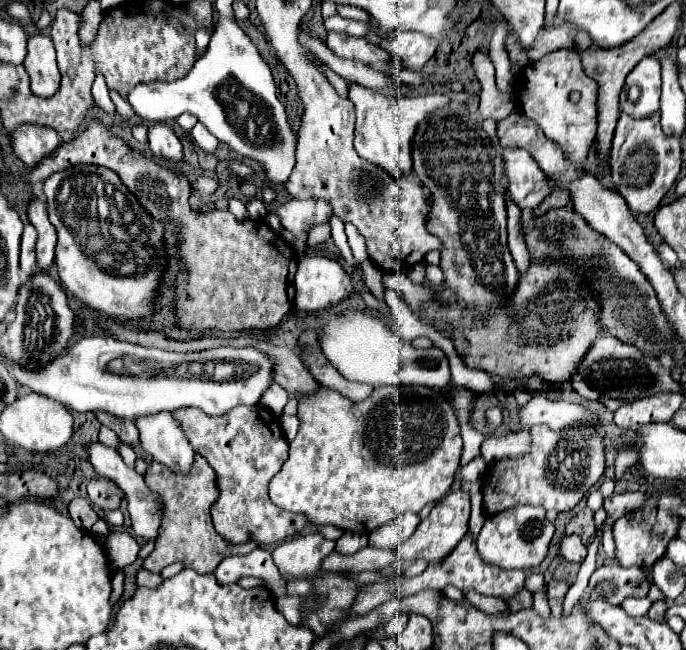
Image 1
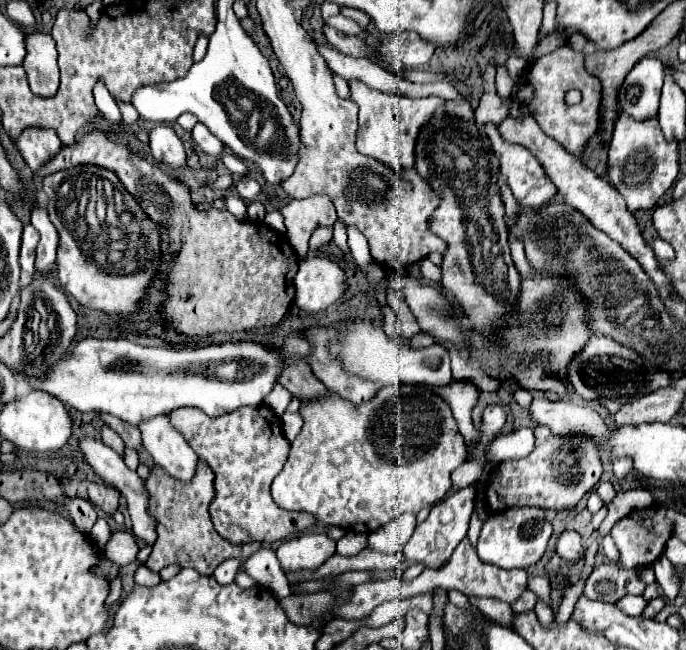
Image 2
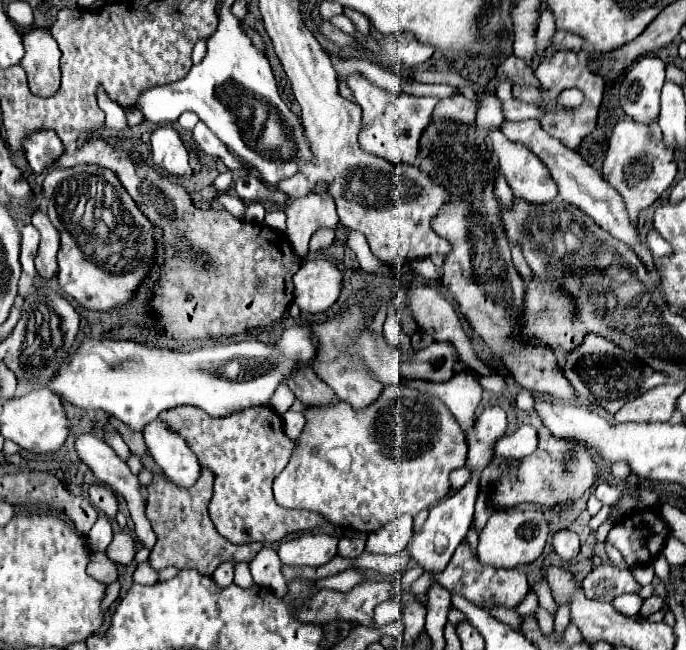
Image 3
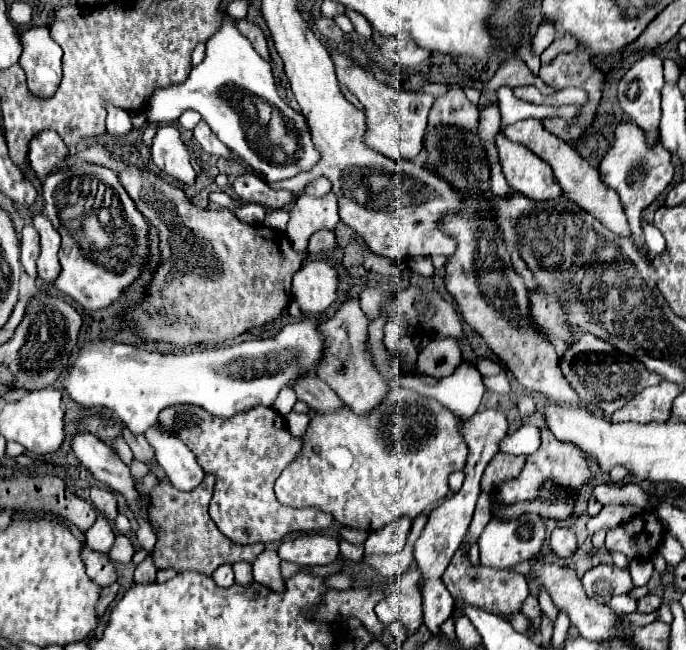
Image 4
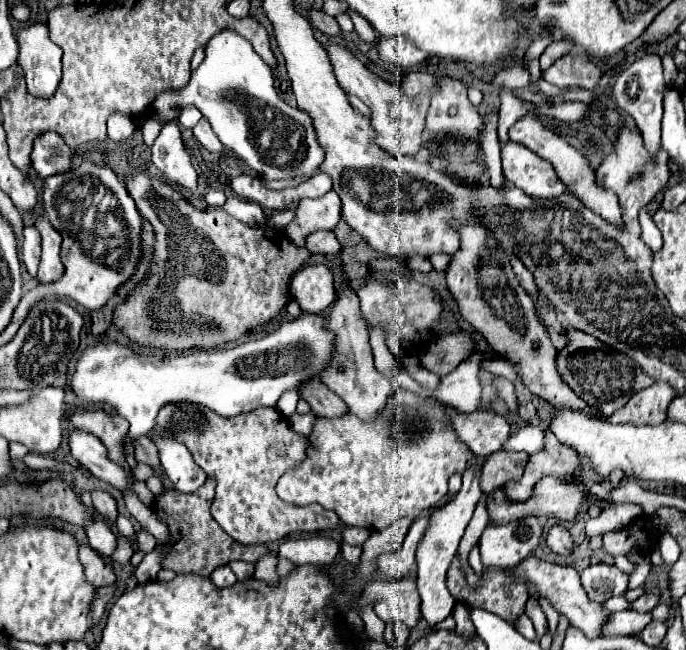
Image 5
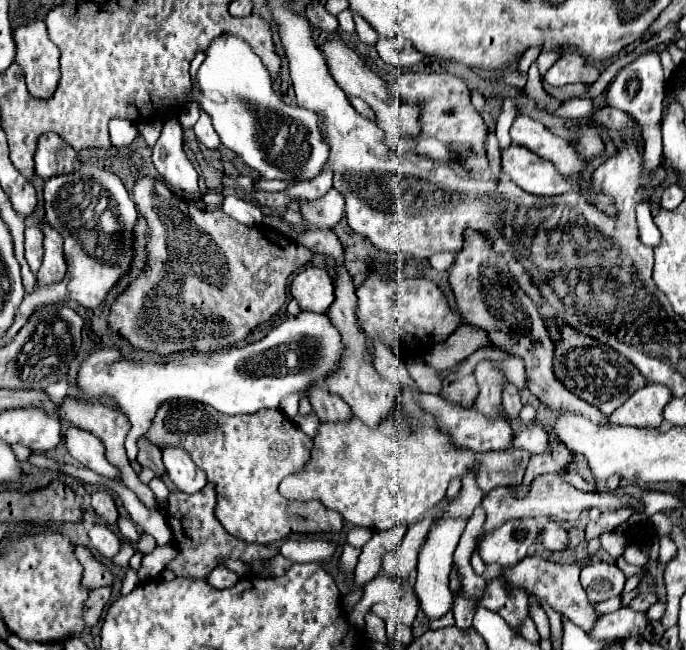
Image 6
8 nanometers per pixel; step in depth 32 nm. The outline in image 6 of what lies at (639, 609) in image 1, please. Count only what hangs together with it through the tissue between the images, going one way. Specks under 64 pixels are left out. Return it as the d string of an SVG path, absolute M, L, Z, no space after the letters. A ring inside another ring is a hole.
M616 596L616 598L610 598L610 600L606 600L606 602L596 604L596 610L598 610L598 612L602 612L602 614L616 612L616 610L620 610L620 608L622 608L622 598L620 598L620 596Z

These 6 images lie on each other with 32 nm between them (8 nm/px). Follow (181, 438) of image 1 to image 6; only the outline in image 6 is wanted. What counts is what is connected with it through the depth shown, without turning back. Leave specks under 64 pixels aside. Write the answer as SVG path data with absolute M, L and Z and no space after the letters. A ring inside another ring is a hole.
M162 446L162 462L166 466L168 478L180 492L194 494L206 484L206 474L188 458L188 452L180 446Z

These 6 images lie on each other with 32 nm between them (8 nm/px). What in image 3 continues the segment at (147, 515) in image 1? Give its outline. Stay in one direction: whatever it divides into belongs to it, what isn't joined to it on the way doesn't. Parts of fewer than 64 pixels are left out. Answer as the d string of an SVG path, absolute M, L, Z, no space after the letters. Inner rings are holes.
M84 434L76 440L76 452L80 456L80 460L84 464L88 464L88 468L94 472L94 476L104 482L106 486L110 486L112 490L116 490L118 494L122 494L128 502L128 510L130 510L130 518L134 520L134 534L136 538L146 546L146 548L152 548L156 544L156 534L152 530L152 524L150 520L146 518L146 494L140 490L140 482L138 482L138 476L130 472L130 468L126 466L126 462L100 438L96 438L94 434Z

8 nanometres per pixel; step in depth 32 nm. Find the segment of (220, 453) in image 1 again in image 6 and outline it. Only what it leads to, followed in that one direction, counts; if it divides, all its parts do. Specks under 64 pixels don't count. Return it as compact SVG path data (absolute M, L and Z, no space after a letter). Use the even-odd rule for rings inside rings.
M172 400L160 406L146 438L156 446L176 444L188 450L194 464L206 472L210 482L216 484L214 516L226 528L226 532L238 540L270 544L290 534L340 532L344 526L338 512L324 508L316 500L300 504L278 494L280 480L302 470L312 450L312 438L296 430L280 410L254 412L252 416L224 416L200 402Z

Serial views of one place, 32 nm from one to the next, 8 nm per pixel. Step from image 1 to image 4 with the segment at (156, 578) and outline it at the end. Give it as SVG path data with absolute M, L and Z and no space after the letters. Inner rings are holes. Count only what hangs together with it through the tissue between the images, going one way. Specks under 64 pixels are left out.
M148 556L142 564L136 566L136 572L134 572L134 582L136 584L152 584L152 582L156 582L156 572L158 570L152 564L154 564L152 556Z

